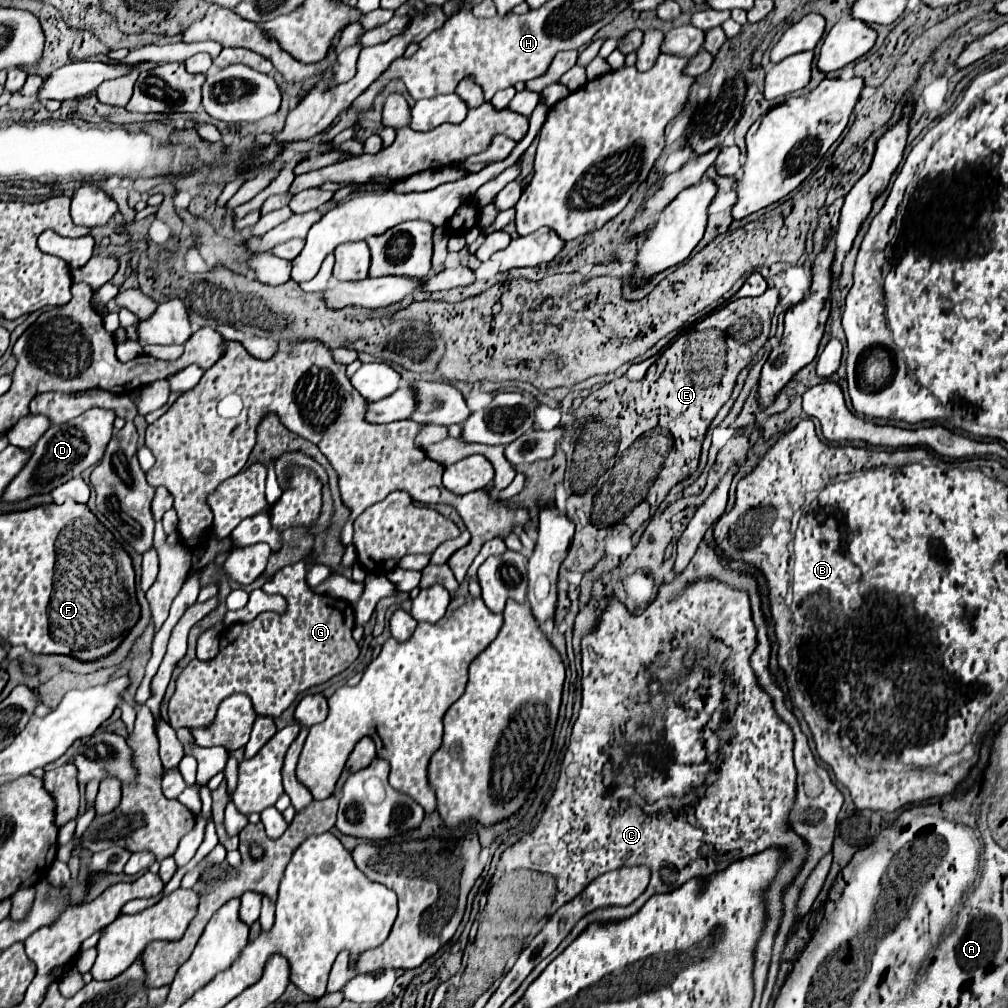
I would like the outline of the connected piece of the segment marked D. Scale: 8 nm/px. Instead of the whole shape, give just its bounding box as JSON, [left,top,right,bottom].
[2,408,116,502]

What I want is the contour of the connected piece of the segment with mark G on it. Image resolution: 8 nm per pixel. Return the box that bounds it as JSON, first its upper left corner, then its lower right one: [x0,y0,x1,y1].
[168,560,358,730]

